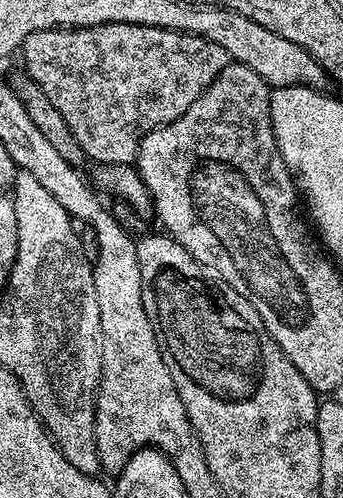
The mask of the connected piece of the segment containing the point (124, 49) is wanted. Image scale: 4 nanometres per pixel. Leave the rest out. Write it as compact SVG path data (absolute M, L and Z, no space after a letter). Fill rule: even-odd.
M103 24L102 26L79 28L78 30L56 29L31 32L25 37L20 53L25 54L24 73L33 78L35 84L39 84L39 88L43 88L43 96L47 96L47 100L51 100L51 104L55 104L55 108L59 108L59 116L63 116L63 120L67 120L67 128L71 128L71 132L77 143L81 145L86 159L92 160L94 158L95 161L101 162L97 164L110 166L124 166L132 163L137 157L137 150L141 146L141 141L145 139L145 135L150 134L155 128L179 120L179 116L183 116L183 112L187 112L187 108L191 108L191 104L195 104L195 100L199 100L202 92L217 79L219 72L223 72L223 68L231 65L228 52L219 48L219 44L215 44L211 40L201 38L197 34L184 34L179 30L164 30L163 28L140 26L139 24Z

